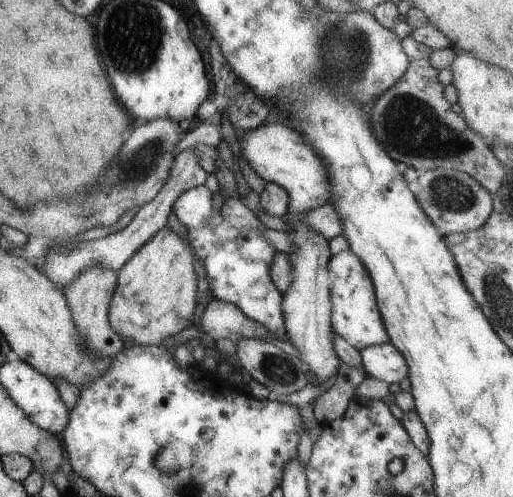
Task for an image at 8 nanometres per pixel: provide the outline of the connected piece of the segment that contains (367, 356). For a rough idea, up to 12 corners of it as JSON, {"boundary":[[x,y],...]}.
{"boundary":[[391,342],[364,347],[366,375],[391,385],[408,377]]}

